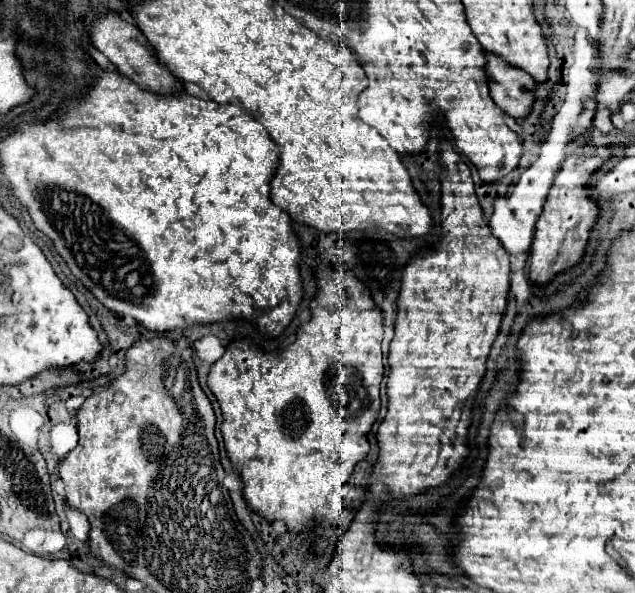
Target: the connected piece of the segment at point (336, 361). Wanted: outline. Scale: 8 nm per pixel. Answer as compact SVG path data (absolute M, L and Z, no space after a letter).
M320 265L318 267L318 289L324 293L324 297L314 297L310 303L310 321L300 325L296 331L296 341L290 343L286 349L276 351L276 353L264 353L254 341L250 339L236 339L226 347L226 353L212 365L210 375L208 375L208 387L210 391L216 395L220 409L222 409L222 437L224 437L224 445L230 457L230 463L234 467L236 473L240 473L242 481L244 481L244 499L248 501L250 509L258 511L262 517L266 517L268 521L284 521L288 525L288 529L292 531L302 531L308 525L316 523L322 515L326 515L328 511L328 495L334 489L336 483L344 483L348 479L348 475L352 473L354 465L364 459L370 451L368 445L368 431L374 425L374 421L378 419L378 411L380 411L380 381L384 377L384 365L382 365L382 311L374 305L370 291L366 287L362 287L362 281L350 273L350 271L334 271L330 265Z

